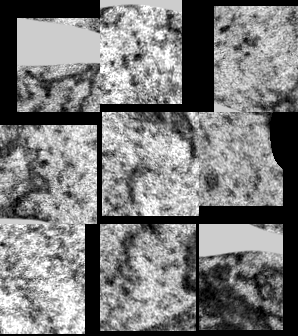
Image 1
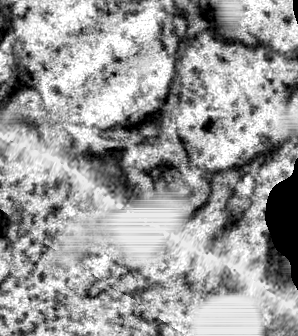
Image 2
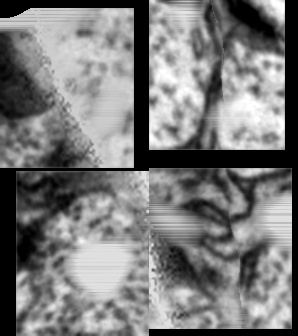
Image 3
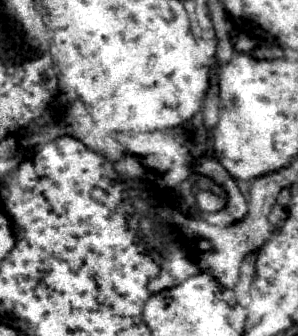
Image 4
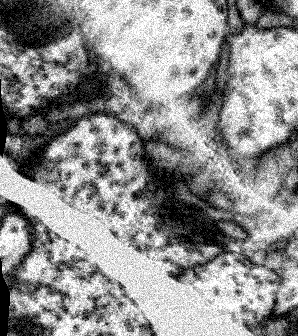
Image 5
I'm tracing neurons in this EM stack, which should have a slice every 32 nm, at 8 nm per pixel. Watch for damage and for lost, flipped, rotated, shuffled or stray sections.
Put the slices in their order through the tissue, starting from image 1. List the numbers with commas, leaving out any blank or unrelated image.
1, 2, 3, 4, 5

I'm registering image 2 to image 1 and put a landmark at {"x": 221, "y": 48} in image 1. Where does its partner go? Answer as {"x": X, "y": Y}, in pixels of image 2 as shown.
{"x": 89, "y": 65}

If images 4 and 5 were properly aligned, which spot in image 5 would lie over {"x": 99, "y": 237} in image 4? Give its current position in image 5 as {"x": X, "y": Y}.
{"x": 122, "y": 224}

